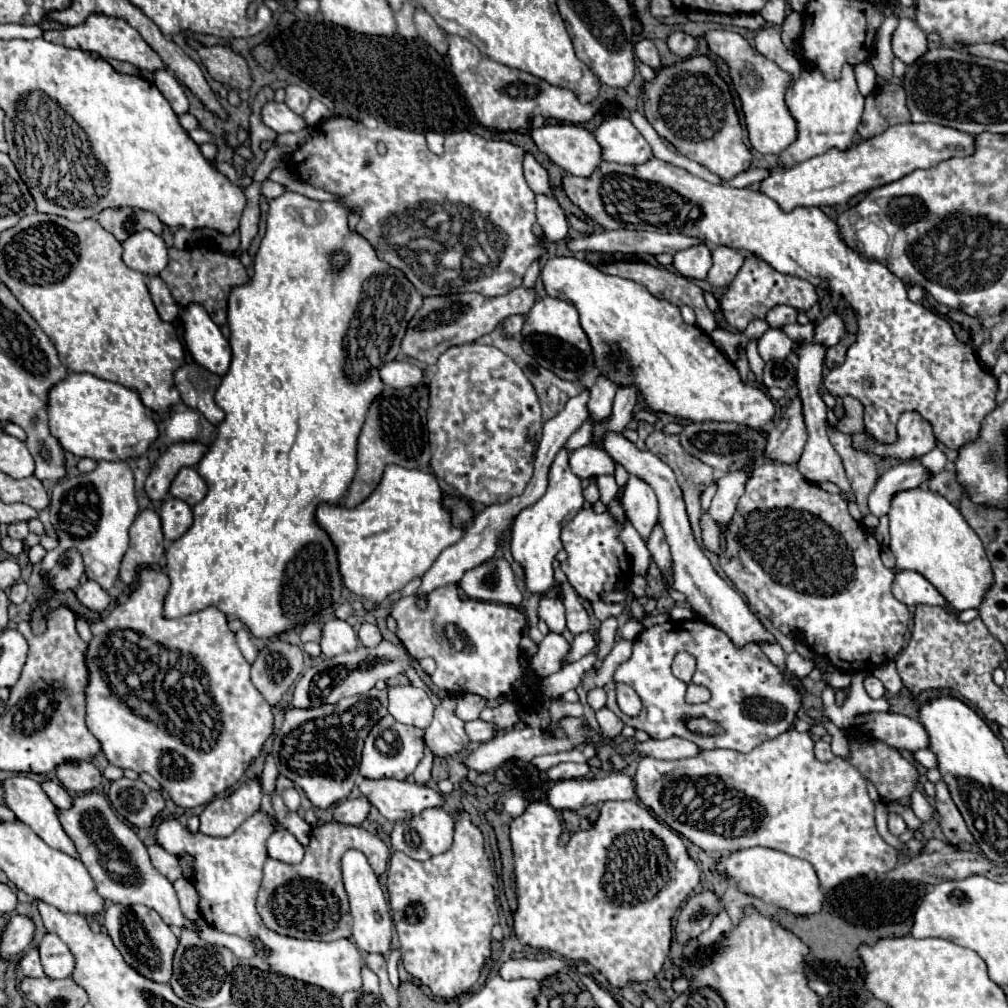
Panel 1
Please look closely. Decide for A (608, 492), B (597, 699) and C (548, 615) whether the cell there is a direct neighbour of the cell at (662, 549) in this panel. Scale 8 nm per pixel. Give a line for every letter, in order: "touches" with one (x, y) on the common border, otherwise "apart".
A: apart
B: apart
C: apart

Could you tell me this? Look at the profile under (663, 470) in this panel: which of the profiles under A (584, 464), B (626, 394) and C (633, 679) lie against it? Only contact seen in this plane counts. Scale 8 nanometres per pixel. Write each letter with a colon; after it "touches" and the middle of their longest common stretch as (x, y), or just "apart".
A: touches (608, 454)
B: touches (615, 429)
C: touches (726, 633)

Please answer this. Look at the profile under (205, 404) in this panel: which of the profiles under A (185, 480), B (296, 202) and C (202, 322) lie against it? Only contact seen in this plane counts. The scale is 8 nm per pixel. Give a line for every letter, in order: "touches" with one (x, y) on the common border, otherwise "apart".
A: apart
B: touches (217, 404)
C: touches (205, 368)

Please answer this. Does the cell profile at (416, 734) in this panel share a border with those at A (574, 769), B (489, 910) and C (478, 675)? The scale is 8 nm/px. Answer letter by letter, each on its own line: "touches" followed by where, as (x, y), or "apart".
A: apart
B: apart
C: apart

